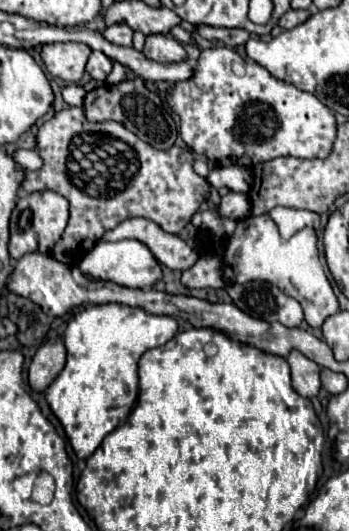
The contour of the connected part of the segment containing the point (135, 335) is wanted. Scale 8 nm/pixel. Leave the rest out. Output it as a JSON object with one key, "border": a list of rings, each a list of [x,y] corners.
{"border":[[[115,302],[89,306],[73,316],[63,336],[67,364],[45,390],[45,398],[79,458],[89,458],[101,440],[125,422],[139,394],[139,358],[147,350],[163,346],[177,330],[179,324],[173,316],[157,316]]]}

